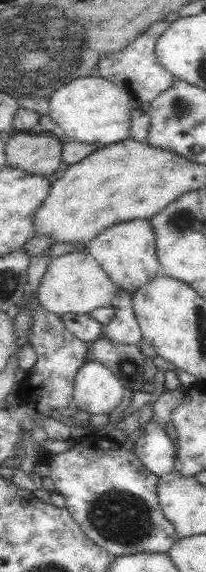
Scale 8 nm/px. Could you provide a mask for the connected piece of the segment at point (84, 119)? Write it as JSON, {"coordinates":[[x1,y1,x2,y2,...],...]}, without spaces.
{"coordinates":[[93,75,73,79,49,97,48,117,74,142,107,146,130,138,131,106,129,95,108,79]]}

